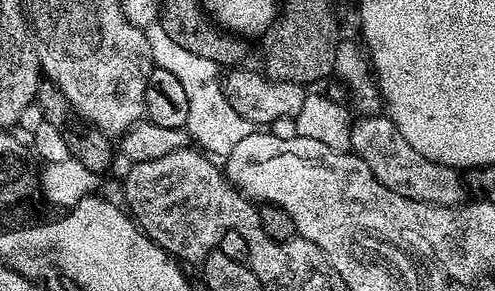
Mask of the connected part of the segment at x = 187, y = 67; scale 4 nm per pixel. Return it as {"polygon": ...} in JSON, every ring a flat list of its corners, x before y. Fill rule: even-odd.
{"polygon":[[161,23,149,25,145,31,155,66,164,71,172,71,172,75,176,75,176,79,180,79,180,83,188,95,186,132,190,134,193,142,207,154,229,155,232,147,236,147,236,143,240,143,240,139,247,137,252,129,244,115,240,115,226,97,226,90,220,80,220,66,212,63,212,59,204,59,201,55,196,55,192,51,187,51,185,47,180,47,180,43,175,43,168,36,168,31,164,31]]}

